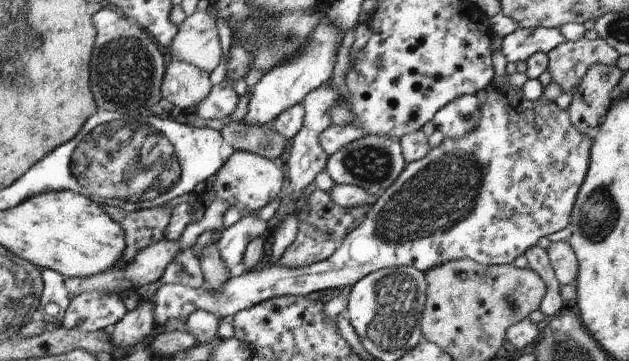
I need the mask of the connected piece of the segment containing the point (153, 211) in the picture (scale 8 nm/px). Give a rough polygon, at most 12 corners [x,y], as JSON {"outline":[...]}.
{"outline":[[101,206],[126,232],[128,247],[115,269],[165,240],[173,207],[129,211]]}

